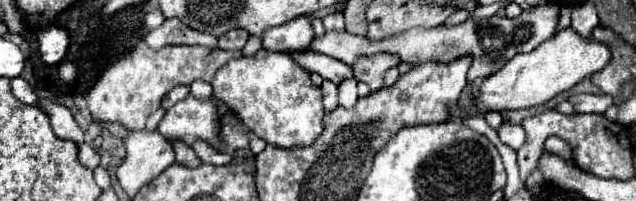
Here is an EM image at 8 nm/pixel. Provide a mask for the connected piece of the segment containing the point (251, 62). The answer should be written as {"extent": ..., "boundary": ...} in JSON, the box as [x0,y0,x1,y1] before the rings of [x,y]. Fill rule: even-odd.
{"extent":[212,49,322,147],"boundary":[[[260,49],[256,55],[232,59],[216,73],[212,88],[214,97],[226,103],[266,143],[308,147],[322,133],[322,93],[312,85],[310,73],[286,53]]]}

